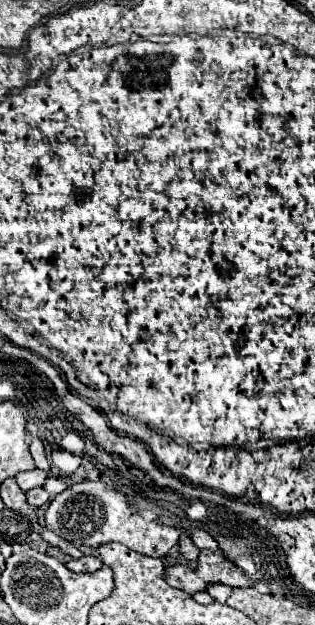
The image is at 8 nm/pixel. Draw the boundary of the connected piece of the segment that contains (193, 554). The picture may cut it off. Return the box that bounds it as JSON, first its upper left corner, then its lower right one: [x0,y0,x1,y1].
[178,534,200,562]

